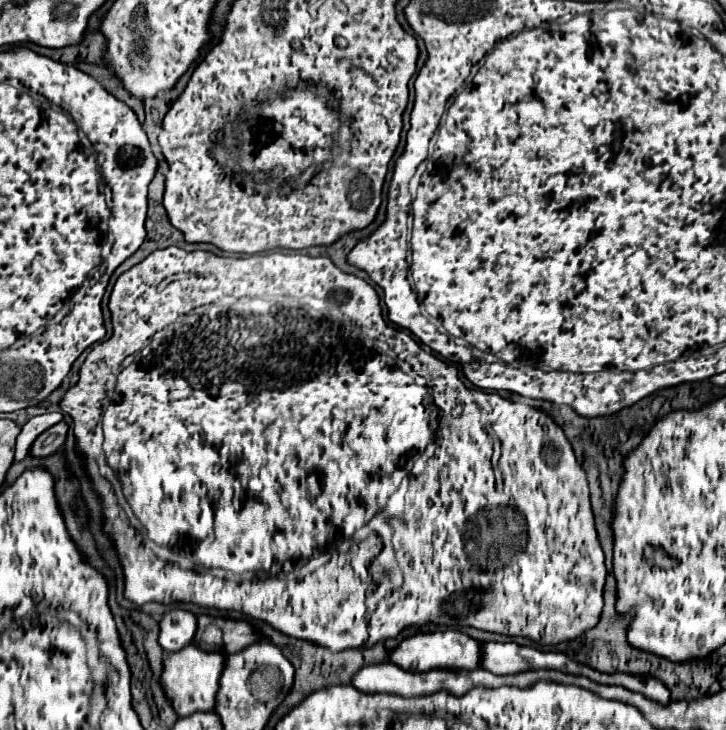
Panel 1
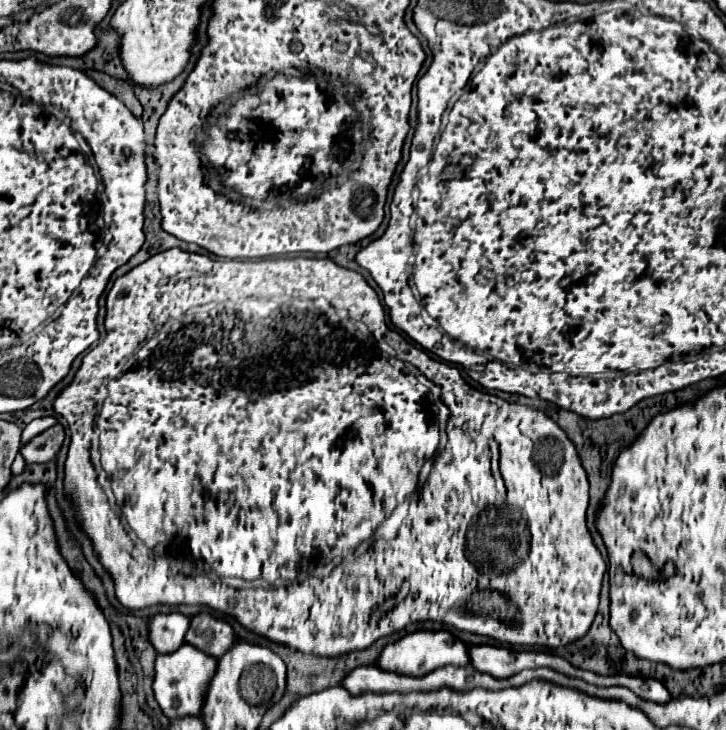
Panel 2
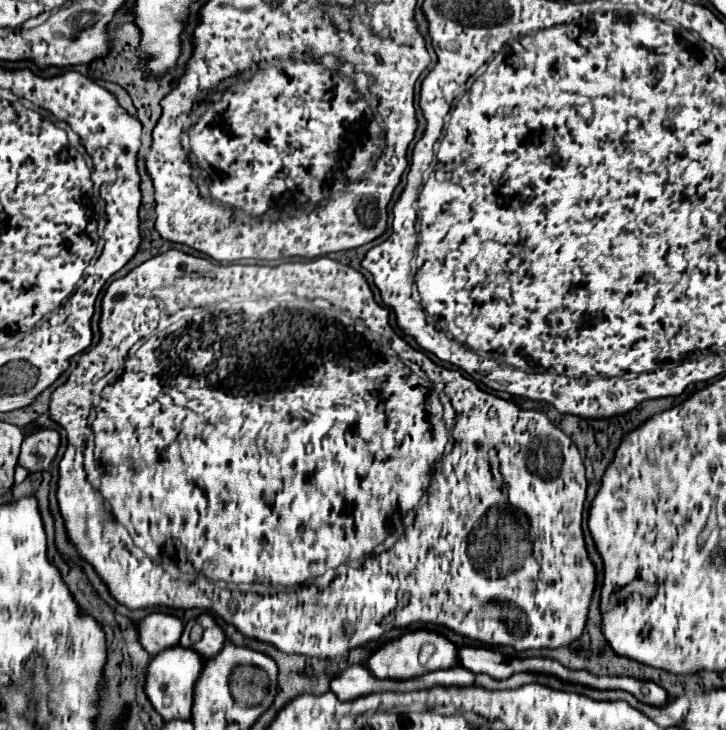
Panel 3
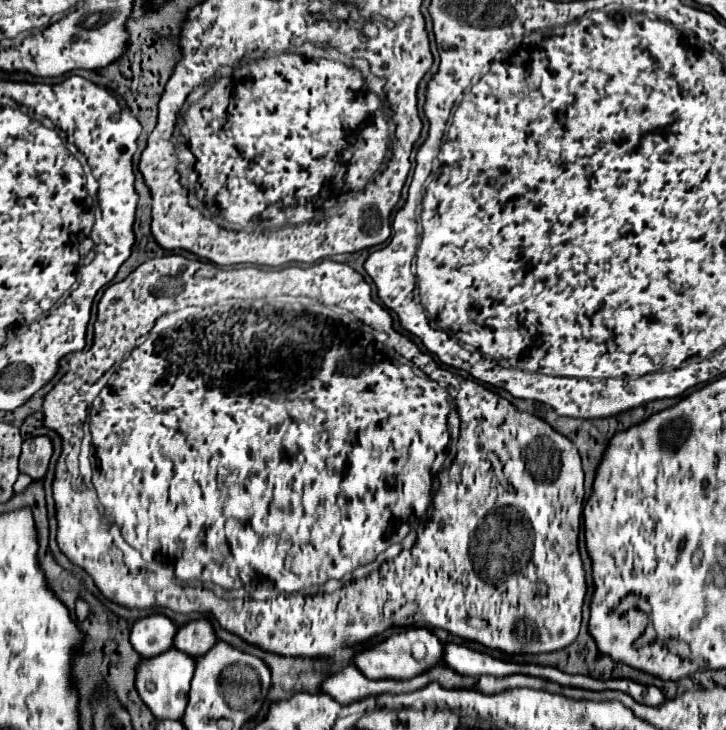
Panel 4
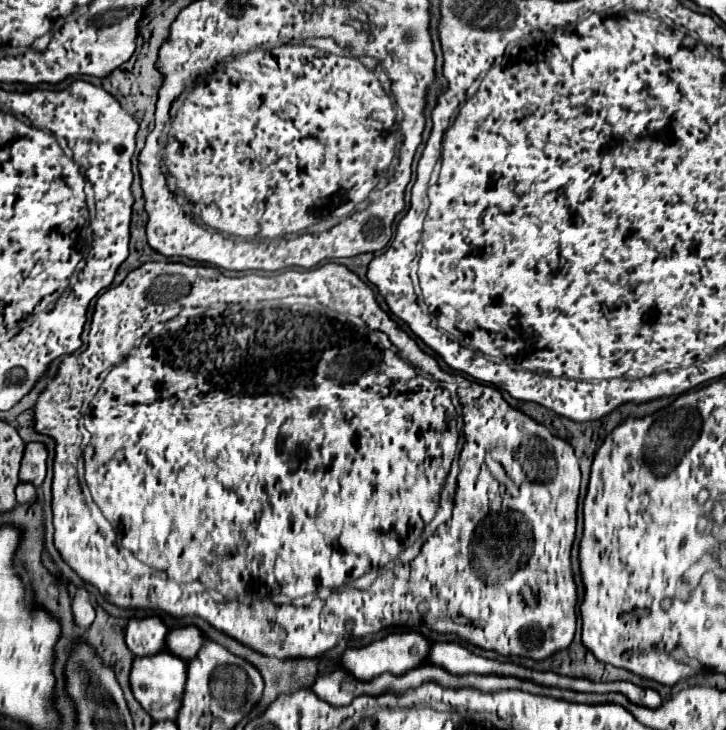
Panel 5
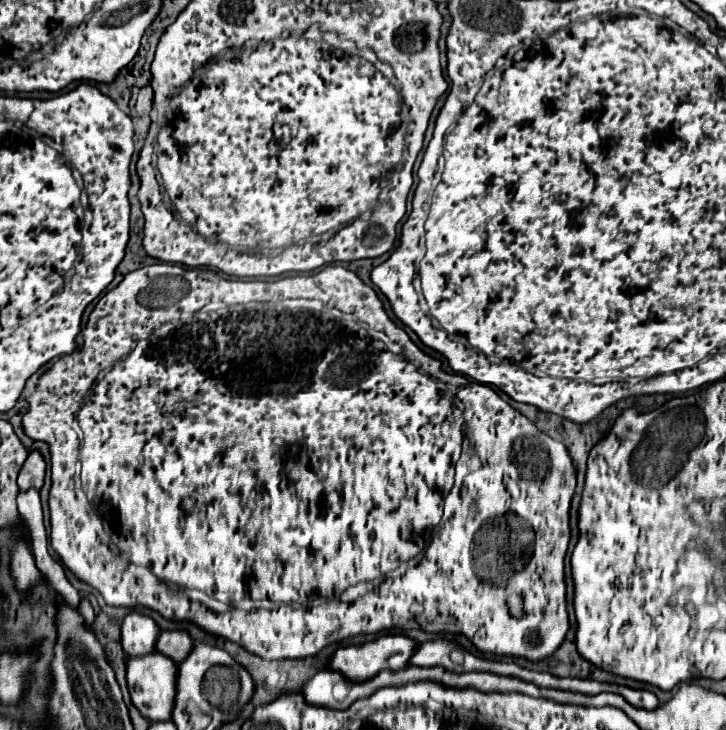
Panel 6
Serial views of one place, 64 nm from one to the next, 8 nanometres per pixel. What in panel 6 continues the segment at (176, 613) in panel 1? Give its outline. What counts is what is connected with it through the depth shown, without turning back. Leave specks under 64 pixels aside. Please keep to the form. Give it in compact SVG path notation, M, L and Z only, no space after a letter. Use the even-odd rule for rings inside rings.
M132 612L124 618L120 634L122 634L120 642L126 656L146 656L154 652L160 628L152 618Z

